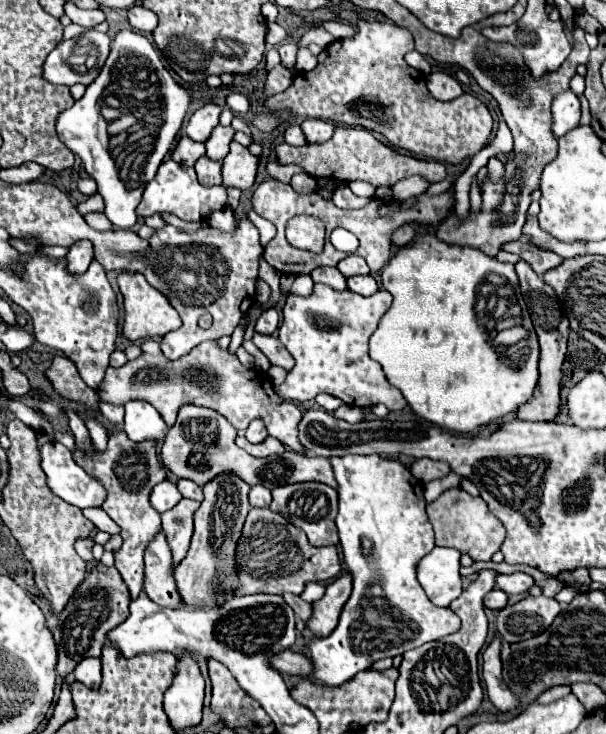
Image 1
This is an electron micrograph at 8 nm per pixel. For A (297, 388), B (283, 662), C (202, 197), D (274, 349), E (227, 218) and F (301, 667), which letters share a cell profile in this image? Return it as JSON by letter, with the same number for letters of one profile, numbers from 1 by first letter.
{"A":1,"B":2,"C":3,"D":4,"E":5,"F":2}

